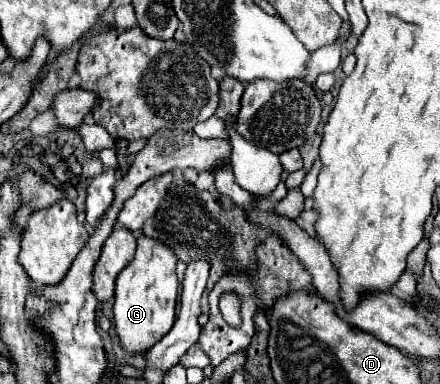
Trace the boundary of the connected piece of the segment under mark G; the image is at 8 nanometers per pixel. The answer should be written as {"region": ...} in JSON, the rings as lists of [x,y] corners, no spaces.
{"region":[[[145,234],[137,236],[137,250],[133,260],[121,270],[115,282],[115,330],[127,352],[149,350],[159,342],[175,322],[175,306],[179,294],[179,278],[175,272],[177,256],[175,250],[149,238]]]}

